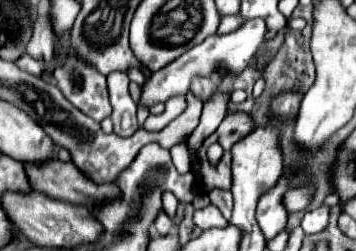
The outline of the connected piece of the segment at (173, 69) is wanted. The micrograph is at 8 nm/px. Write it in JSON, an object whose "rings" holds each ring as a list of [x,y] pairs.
{"rings":[[[260,17],[250,19],[246,21],[240,29],[236,29],[234,33],[228,33],[228,35],[212,35],[210,39],[206,39],[206,43],[200,43],[196,47],[192,47],[190,51],[186,51],[184,55],[180,55],[178,59],[174,59],[172,63],[168,63],[166,67],[162,67],[160,71],[156,71],[152,75],[152,79],[146,81],[146,85],[142,87],[142,99],[140,99],[140,105],[154,105],[154,103],[164,103],[168,101],[172,95],[178,95],[178,93],[186,93],[188,87],[190,87],[190,81],[192,77],[196,75],[204,75],[204,77],[212,77],[216,75],[216,67],[218,65],[224,65],[228,69],[228,73],[236,75],[240,71],[244,71],[248,67],[248,61],[256,55],[258,47],[262,45],[264,41],[264,35],[266,35],[268,27],[264,23],[264,19]]]}

